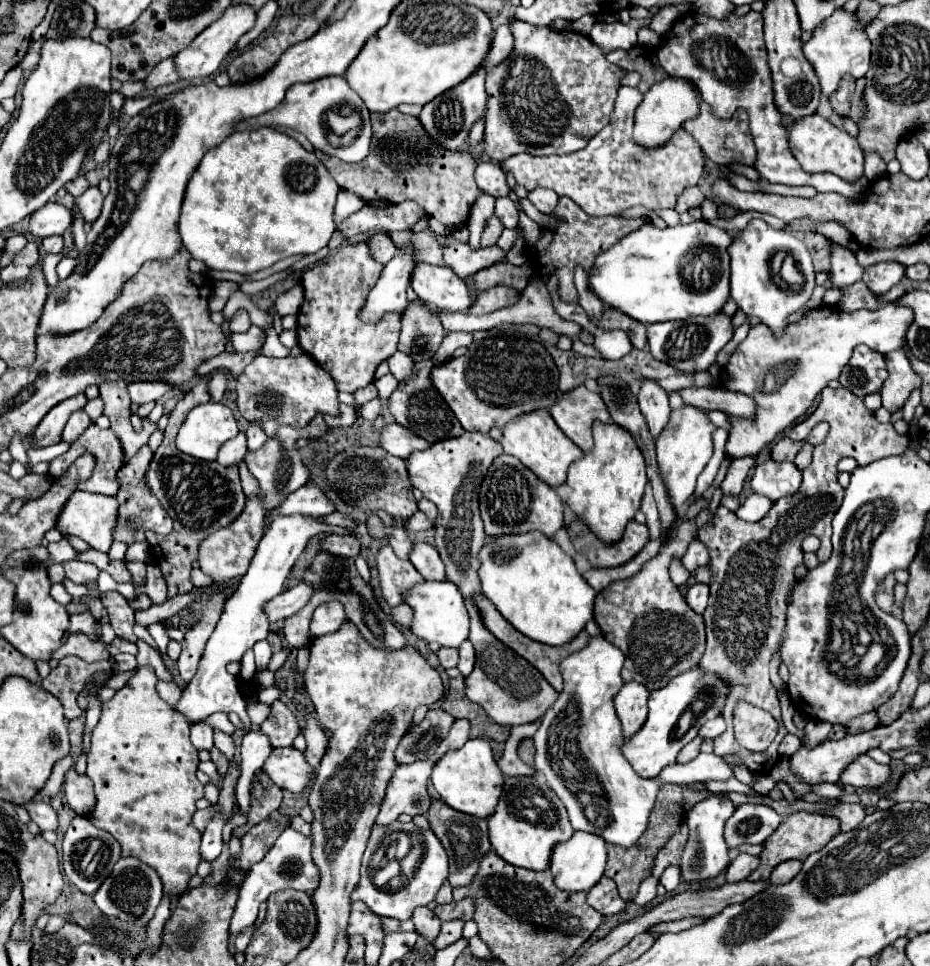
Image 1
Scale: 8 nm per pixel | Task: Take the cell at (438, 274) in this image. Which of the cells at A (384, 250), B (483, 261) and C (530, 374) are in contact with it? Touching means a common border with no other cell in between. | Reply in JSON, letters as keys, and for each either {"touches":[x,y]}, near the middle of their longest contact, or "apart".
{"A":"apart","B":{"touches":[454,272]},"C":"apart"}

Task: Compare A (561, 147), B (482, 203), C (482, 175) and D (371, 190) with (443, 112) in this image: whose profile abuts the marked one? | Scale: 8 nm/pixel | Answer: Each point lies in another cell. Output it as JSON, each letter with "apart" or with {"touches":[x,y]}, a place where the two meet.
{"A":{"touches":[485,91]},"B":"apart","C":"apart","D":{"touches":[446,148]}}

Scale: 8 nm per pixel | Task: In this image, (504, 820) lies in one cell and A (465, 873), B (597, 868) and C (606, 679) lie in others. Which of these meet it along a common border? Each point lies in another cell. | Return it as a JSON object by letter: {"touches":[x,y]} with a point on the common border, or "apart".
{"A":{"touches":[488,834]},"B":{"touches":[556,847]},"C":{"touches":[559,800]}}

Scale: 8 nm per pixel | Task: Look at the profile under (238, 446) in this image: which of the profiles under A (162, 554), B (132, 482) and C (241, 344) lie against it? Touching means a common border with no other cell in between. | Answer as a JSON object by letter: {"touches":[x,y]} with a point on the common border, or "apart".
{"A":{"touches":[224,464]},"B":"apart","C":"apart"}

